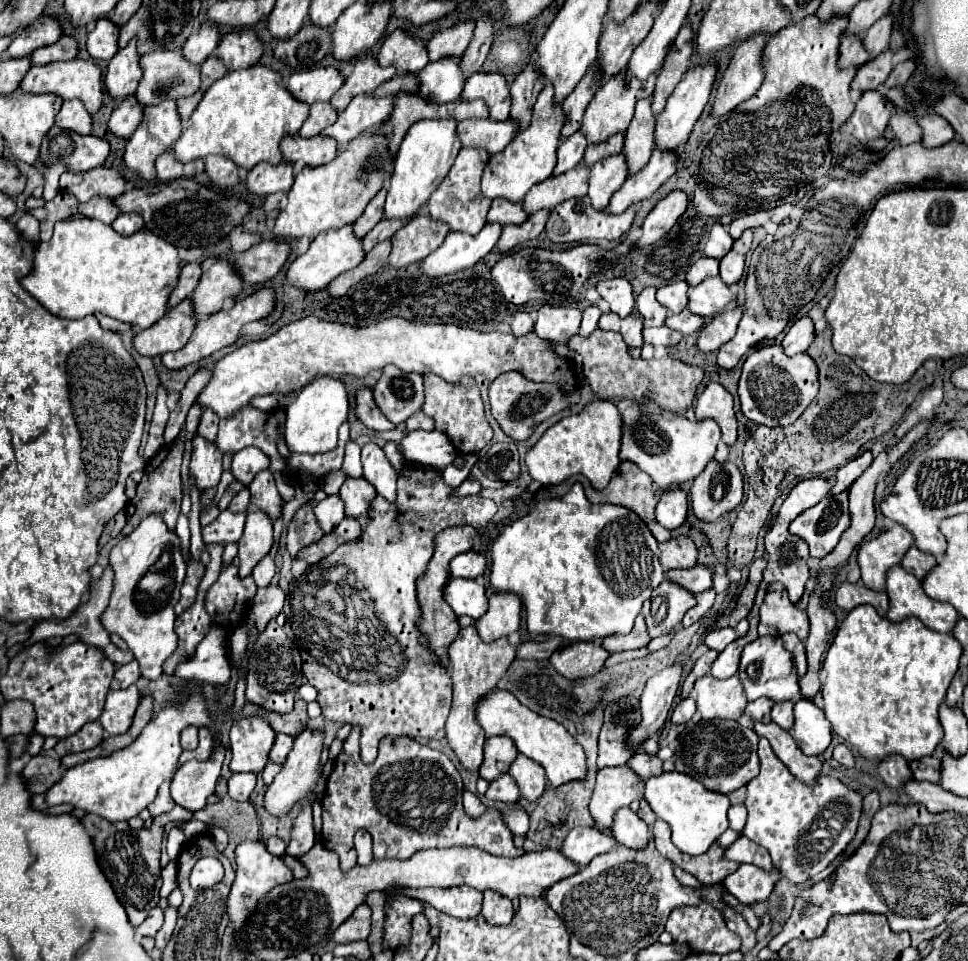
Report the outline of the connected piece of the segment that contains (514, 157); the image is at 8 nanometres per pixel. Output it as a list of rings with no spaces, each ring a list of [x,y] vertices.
[[[543,87],[543,91],[537,97],[537,103],[533,107],[533,119],[527,131],[523,131],[521,135],[517,135],[501,153],[493,155],[483,171],[483,179],[481,179],[481,193],[487,199],[507,199],[511,203],[521,203],[523,197],[527,195],[527,191],[545,181],[551,173],[553,167],[557,163],[555,151],[559,147],[559,131],[561,131],[561,123],[563,123],[565,115],[561,111],[561,107],[553,107],[553,89],[551,87]]]

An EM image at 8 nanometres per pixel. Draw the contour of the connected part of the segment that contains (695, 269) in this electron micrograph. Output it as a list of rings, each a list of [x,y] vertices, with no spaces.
[[[703,255],[703,257],[701,257],[697,263],[693,263],[691,269],[687,271],[687,283],[689,283],[689,285],[697,285],[697,283],[701,283],[701,281],[707,279],[707,277],[715,277],[717,271],[719,271],[719,261],[713,259],[713,257]]]

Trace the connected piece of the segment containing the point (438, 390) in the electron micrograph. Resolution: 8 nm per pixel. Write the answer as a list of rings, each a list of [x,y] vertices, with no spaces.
[[[425,375],[425,407],[423,413],[435,421],[435,429],[449,435],[455,451],[459,455],[478,453],[493,437],[493,429],[485,419],[483,401],[479,395],[479,387],[475,379],[463,379],[457,385],[445,383],[445,379],[437,375]]]

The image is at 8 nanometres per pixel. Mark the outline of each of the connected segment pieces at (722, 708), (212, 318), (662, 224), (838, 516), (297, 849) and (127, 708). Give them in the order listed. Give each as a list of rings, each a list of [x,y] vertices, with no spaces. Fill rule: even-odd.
[[[705,675],[697,679],[691,697],[697,701],[697,711],[705,721],[715,717],[739,719],[747,707],[747,697],[737,675],[725,681],[717,681],[715,677]]]
[[[259,289],[259,291],[255,291],[253,295],[245,297],[243,301],[237,301],[231,309],[221,309],[221,311],[209,315],[207,319],[197,321],[195,331],[193,331],[189,343],[187,343],[183,349],[179,349],[179,351],[165,353],[165,355],[163,355],[163,365],[165,365],[167,369],[181,369],[181,367],[185,367],[185,365],[197,363],[197,361],[209,357],[211,353],[215,353],[215,351],[223,349],[223,347],[235,343],[235,339],[239,337],[239,329],[241,329],[245,323],[263,319],[263,317],[267,317],[267,315],[271,313],[271,309],[273,309],[273,299],[275,299],[273,289]]]
[[[671,191],[667,197],[663,197],[643,221],[643,235],[635,245],[631,245],[629,253],[663,239],[669,233],[669,229],[677,223],[677,219],[685,213],[685,209],[687,195],[683,191]]]
[[[849,489],[839,495],[827,495],[815,507],[803,511],[789,531],[801,535],[809,543],[813,559],[821,559],[837,547],[841,535],[849,527]]]
[[[305,805],[301,815],[293,823],[291,841],[287,845],[287,855],[301,857],[311,851],[315,845],[315,831],[313,831],[313,819],[311,819],[311,805]]]
[[[135,685],[107,693],[107,703],[99,717],[99,723],[103,725],[107,735],[111,735],[111,737],[123,735],[131,727],[139,699],[141,697],[139,697],[139,691]]]

